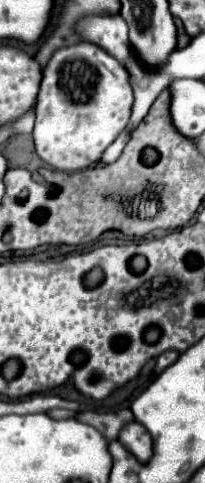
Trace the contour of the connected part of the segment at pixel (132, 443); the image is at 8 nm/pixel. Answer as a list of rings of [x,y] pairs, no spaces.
[[[129,422],[127,426],[123,426],[123,430],[119,432],[119,442],[139,462],[147,462],[153,456],[153,440],[149,432],[145,430],[145,426],[141,426],[139,422]]]

